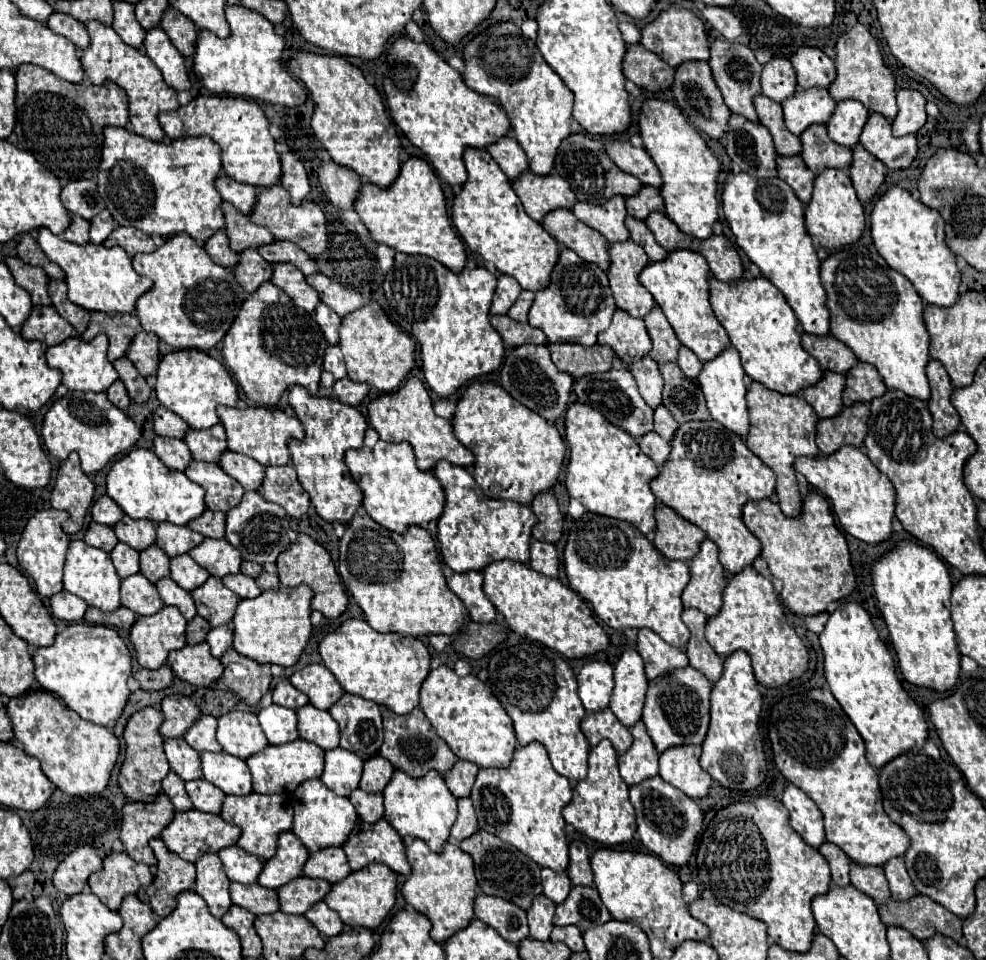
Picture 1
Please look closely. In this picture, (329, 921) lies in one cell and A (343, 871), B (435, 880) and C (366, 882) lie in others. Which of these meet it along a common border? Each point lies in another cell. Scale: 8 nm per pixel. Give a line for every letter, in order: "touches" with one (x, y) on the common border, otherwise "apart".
A: apart
B: apart
C: touches (336, 913)

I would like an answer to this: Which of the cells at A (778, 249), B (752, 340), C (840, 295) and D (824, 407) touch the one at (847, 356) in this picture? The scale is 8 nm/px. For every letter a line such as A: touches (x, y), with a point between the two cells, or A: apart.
A: touches (815, 336)
B: touches (810, 354)
C: touches (845, 345)
D: touches (834, 372)

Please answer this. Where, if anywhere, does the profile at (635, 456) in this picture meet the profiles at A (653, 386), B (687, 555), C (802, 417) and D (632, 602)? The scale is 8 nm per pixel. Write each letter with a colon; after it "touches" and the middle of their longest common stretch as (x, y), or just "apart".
A: apart
B: touches (655, 519)
C: apart
D: touches (619, 519)

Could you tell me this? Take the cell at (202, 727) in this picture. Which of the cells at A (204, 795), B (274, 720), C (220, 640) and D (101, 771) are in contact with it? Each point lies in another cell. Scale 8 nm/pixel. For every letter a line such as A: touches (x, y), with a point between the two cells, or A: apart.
A: apart
B: apart
C: apart
D: apart

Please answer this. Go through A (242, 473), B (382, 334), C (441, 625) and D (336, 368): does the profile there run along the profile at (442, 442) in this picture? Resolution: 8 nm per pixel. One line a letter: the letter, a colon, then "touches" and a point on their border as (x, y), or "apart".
A: apart
B: touches (398, 388)
C: apart
D: apart

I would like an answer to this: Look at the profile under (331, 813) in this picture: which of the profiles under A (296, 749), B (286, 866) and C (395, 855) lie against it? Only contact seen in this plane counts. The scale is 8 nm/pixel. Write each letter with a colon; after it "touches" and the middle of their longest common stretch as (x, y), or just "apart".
A: touches (304, 781)
B: touches (301, 841)
C: touches (350, 834)

